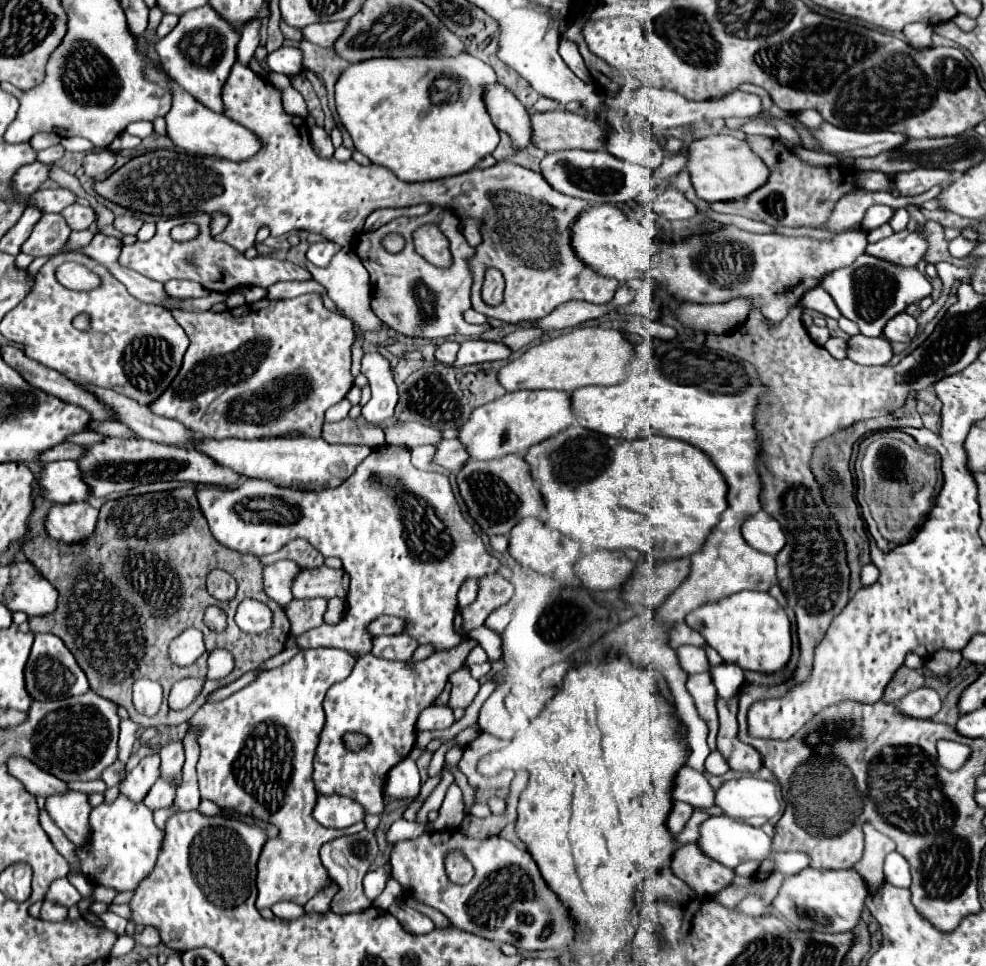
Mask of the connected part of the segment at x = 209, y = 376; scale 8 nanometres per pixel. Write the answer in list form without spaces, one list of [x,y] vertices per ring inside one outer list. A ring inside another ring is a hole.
[[[316,293],[282,301],[260,299],[224,313],[172,311],[172,315],[186,331],[190,347],[176,379],[148,407],[160,417],[184,423],[184,427],[202,437],[262,439],[300,433],[302,437],[316,439],[320,437],[324,411],[344,399],[352,387],[350,347],[354,341],[354,325],[350,319],[326,309]]]

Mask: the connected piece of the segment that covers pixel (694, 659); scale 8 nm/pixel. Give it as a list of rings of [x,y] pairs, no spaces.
[[[682,645],[680,649],[676,649],[676,657],[686,675],[698,675],[698,673],[704,673],[710,669],[704,649],[698,649],[692,645]]]

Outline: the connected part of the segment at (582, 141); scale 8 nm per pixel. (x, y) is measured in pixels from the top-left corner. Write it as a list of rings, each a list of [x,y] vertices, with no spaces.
[[[556,109],[544,113],[530,113],[530,121],[532,145],[546,153],[560,149],[596,151],[604,147],[604,129],[598,123],[584,117],[582,113]]]

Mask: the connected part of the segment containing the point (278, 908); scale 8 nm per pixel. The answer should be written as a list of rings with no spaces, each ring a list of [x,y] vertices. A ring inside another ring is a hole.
[[[288,901],[272,905],[272,911],[278,919],[284,919],[284,921],[294,921],[294,919],[300,919],[306,915],[304,907],[300,907],[298,903],[288,903]]]

